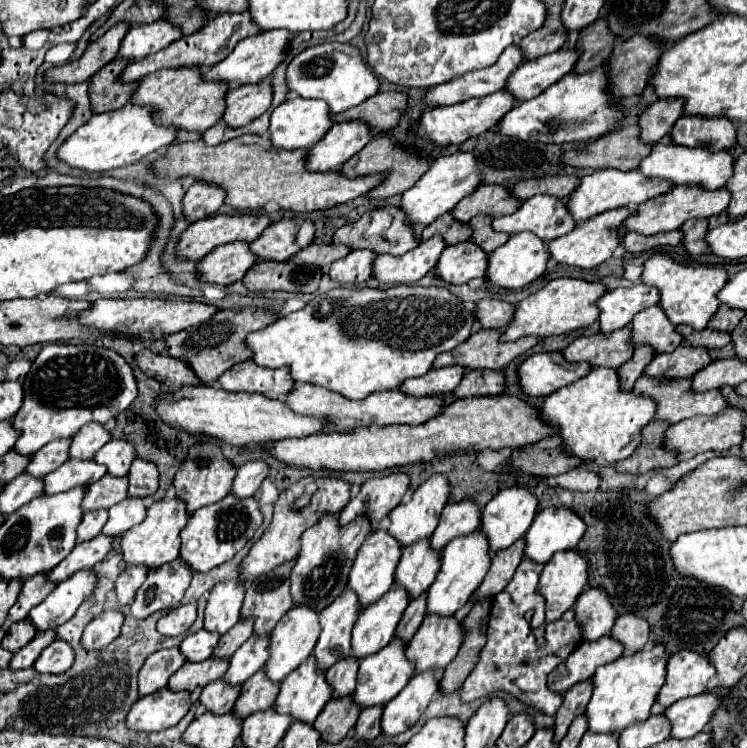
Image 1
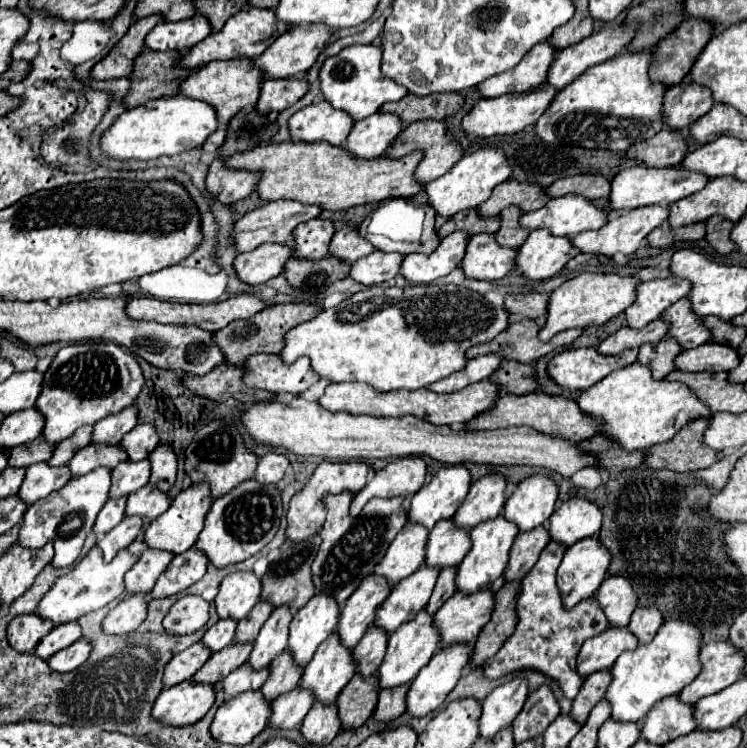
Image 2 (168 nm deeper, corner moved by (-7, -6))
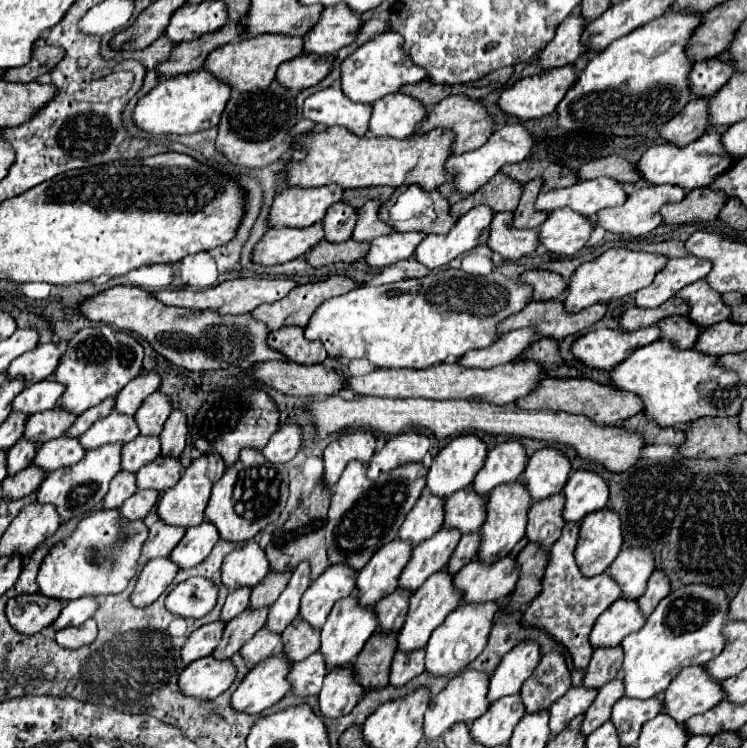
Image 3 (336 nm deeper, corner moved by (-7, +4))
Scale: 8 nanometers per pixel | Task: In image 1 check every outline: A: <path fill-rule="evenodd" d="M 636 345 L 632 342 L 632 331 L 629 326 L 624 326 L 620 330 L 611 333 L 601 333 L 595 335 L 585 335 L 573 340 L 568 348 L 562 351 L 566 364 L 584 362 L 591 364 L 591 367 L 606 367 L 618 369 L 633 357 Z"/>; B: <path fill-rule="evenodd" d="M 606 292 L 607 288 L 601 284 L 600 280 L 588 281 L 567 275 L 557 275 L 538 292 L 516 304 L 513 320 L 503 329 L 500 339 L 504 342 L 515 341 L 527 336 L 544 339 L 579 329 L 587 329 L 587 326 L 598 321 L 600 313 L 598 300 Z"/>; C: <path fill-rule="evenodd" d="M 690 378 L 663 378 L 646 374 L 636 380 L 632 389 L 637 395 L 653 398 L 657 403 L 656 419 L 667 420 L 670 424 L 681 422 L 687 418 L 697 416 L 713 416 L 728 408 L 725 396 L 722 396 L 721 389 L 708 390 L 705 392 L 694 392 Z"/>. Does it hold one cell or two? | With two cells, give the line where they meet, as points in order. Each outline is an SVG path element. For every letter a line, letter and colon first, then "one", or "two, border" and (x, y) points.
A: one
B: one
C: one

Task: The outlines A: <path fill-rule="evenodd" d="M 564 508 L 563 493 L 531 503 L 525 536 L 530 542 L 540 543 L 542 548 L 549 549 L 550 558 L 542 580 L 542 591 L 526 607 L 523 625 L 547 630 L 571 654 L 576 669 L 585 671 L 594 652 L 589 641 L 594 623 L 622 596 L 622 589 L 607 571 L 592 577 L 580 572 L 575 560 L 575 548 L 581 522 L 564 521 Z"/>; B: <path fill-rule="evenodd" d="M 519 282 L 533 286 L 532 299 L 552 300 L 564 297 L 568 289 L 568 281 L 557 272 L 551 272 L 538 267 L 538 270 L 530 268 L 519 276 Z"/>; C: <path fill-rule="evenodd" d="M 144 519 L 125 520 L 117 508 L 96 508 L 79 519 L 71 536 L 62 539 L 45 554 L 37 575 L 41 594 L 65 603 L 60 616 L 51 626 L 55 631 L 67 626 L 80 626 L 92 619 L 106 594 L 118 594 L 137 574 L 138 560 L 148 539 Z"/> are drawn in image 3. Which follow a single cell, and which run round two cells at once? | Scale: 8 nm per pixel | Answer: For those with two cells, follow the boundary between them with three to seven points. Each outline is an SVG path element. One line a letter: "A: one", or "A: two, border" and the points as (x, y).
A: two, border (567, 522), (563, 526), (559, 537), (550, 546), (550, 549)
B: one
C: two, border (101, 598), (93, 594), (87, 594), (70, 599), (65, 603)

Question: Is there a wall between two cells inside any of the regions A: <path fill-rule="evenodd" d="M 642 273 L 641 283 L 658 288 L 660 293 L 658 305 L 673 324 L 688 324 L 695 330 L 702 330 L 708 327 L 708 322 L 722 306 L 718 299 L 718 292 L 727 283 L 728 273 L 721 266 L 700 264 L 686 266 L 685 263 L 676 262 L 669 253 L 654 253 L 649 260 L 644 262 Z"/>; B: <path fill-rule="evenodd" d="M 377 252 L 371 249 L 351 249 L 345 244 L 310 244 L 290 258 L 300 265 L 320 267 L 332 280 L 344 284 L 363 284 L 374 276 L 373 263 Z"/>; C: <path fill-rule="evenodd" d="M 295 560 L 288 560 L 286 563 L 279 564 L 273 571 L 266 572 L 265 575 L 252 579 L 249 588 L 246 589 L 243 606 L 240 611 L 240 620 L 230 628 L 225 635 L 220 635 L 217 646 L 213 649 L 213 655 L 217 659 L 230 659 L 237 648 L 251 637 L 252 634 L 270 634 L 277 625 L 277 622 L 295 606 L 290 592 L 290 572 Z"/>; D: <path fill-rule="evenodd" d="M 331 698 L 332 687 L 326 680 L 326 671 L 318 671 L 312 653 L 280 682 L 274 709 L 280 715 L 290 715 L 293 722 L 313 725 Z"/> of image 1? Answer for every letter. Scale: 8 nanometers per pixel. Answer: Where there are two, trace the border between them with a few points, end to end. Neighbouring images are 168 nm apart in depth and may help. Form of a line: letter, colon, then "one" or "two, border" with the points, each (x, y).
A: one
B: two, border (352, 250), (343, 257), (336, 259), (327, 271)
C: two, border (241, 617), (250, 616), (253, 619), (254, 632)
D: one

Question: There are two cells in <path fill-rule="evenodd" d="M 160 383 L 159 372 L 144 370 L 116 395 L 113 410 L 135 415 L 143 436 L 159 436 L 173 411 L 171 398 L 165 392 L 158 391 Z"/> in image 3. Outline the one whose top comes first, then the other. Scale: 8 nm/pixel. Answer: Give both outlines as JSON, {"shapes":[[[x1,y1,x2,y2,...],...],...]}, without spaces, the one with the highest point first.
{"shapes":[[[154,370,140,372,138,376,135,376,131,382,124,386,123,391,116,395,116,405,114,405,113,410,130,416,136,415,137,409,140,408,144,399,157,392,160,383,159,372]],[[157,391,150,394,144,399,135,415,140,434,159,436,172,411,171,398,165,392]]]}

